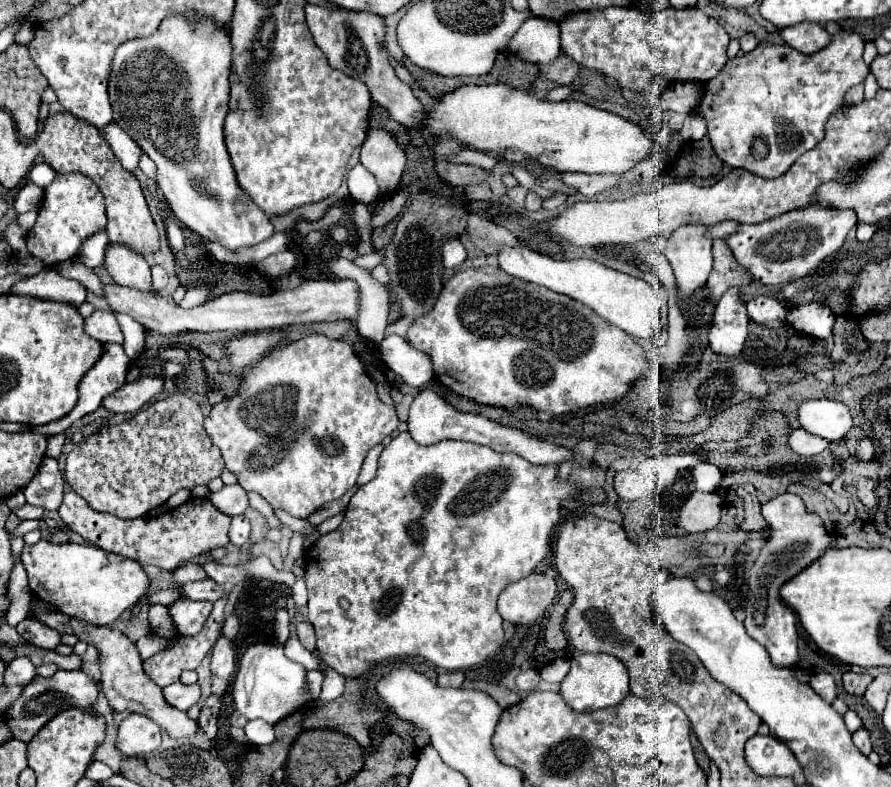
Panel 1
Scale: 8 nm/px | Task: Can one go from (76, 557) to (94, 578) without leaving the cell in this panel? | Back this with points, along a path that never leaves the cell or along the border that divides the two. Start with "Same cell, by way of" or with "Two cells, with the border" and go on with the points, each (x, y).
Same cell, by way of (84, 569)

